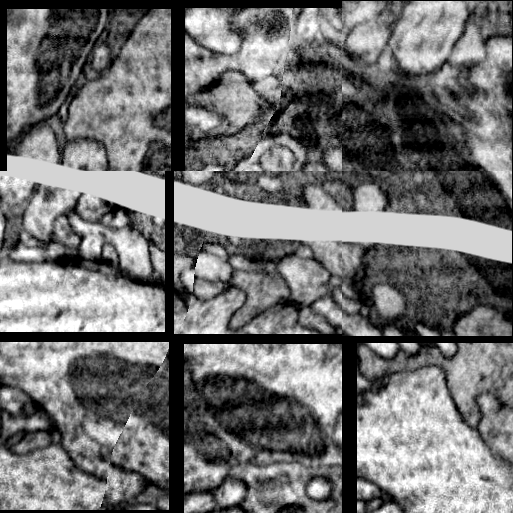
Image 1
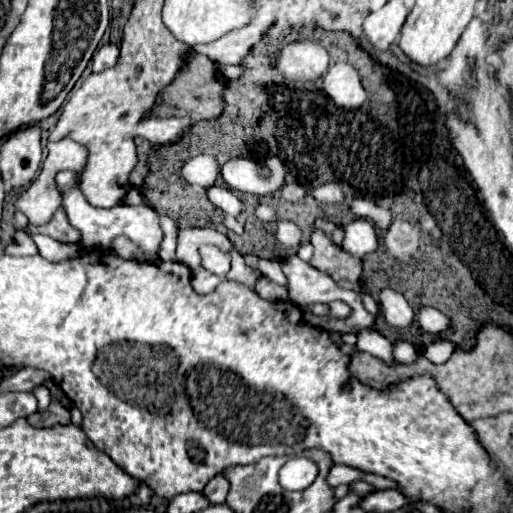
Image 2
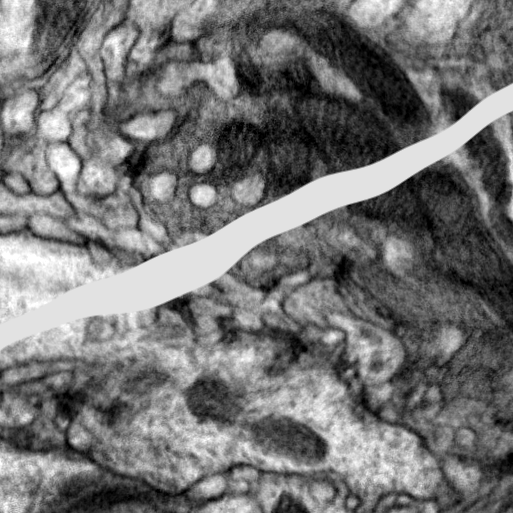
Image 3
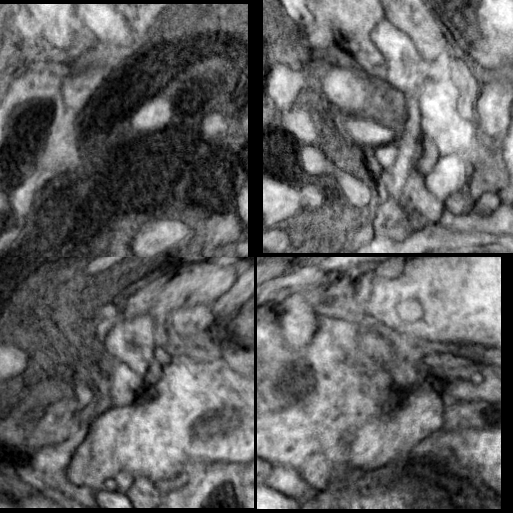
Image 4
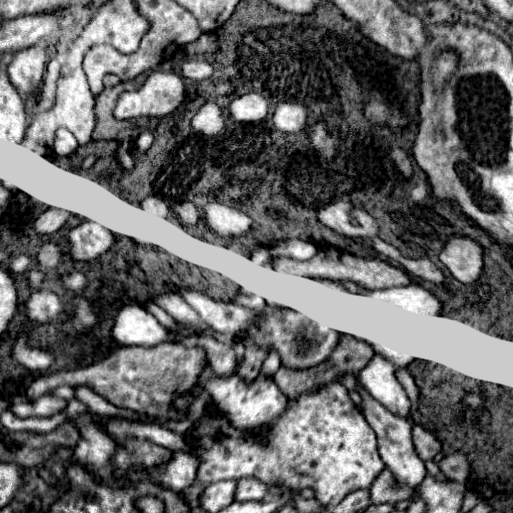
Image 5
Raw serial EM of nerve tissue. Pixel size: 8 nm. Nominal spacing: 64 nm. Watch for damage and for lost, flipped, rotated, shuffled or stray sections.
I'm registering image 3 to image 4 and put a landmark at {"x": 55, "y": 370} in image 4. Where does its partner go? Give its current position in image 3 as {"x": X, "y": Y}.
{"x": 461, "y": 388}

